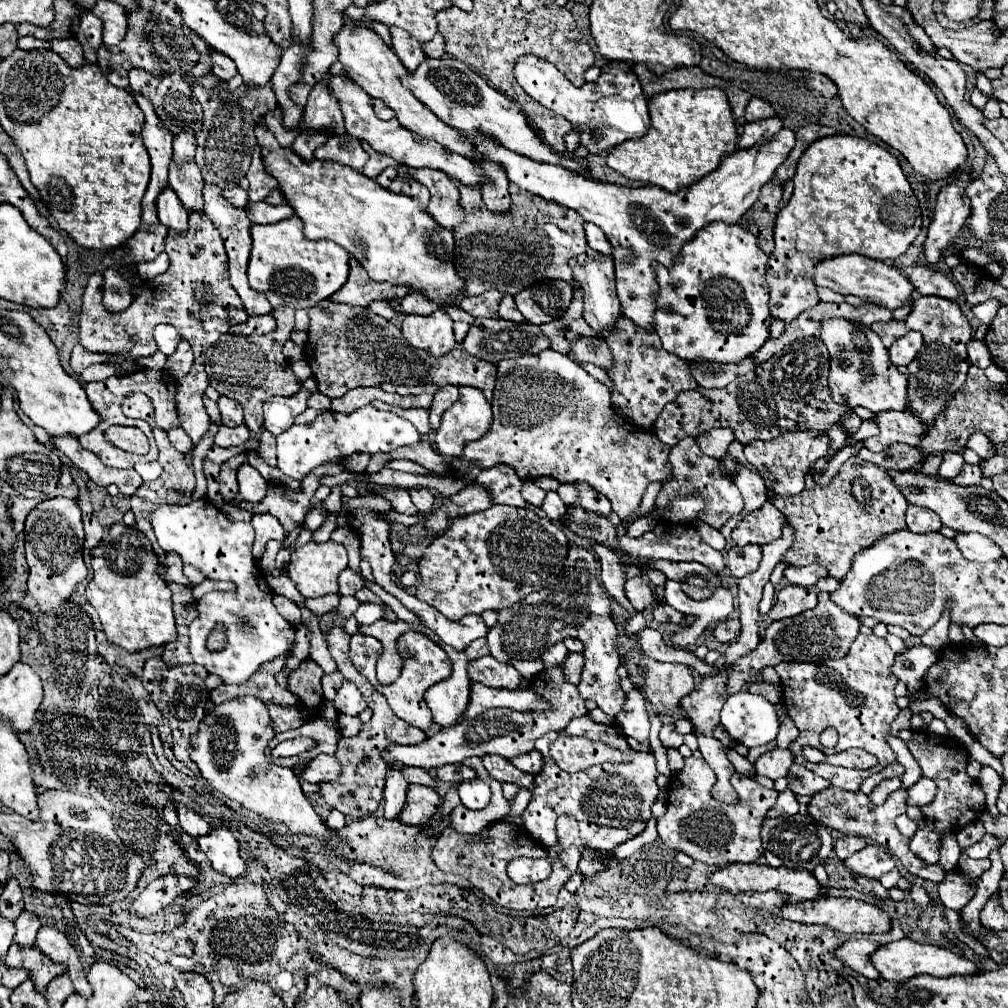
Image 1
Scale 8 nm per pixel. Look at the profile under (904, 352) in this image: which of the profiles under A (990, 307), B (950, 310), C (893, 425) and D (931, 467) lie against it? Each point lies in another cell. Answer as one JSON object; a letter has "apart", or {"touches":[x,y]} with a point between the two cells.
{"A":"apart","B":{"touches":[921,347]},"C":"apart","D":"apart"}

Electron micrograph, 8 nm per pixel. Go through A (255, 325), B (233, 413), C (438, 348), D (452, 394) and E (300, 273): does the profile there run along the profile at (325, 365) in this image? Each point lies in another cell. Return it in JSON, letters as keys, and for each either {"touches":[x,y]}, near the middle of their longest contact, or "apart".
{"A":"apart","B":"apart","C":{"touches":[423,348]},"D":{"touches":[449,385]},"E":{"touches":[317,303]}}

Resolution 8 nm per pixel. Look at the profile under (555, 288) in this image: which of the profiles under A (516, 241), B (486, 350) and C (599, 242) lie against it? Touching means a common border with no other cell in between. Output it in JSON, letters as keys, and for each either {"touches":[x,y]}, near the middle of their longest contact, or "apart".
{"A":{"touches":[541,281]},"B":{"touches":[532,323]},"C":"apart"}

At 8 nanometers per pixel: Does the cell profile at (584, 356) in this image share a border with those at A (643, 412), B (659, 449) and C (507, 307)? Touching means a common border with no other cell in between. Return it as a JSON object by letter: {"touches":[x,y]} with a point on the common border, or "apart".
{"A":{"touches":[612,353]},"B":{"touches":[573,359]},"C":"apart"}

